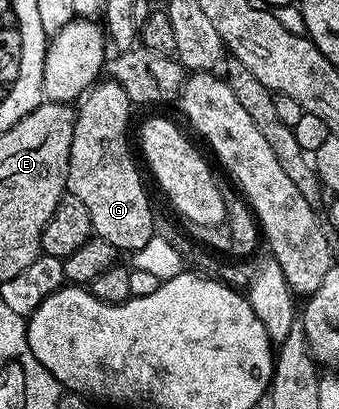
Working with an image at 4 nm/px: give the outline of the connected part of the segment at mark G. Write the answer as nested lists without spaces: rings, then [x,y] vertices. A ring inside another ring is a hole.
[[[110,79],[100,80],[91,86],[75,109],[75,126],[73,127],[73,143],[69,147],[69,163],[67,164],[66,192],[77,195],[81,203],[89,211],[91,232],[94,236],[105,239],[105,243],[113,243],[120,251],[134,251],[145,247],[151,237],[156,236],[155,213],[151,210],[151,201],[147,198],[147,189],[143,186],[143,177],[135,166],[135,157],[131,154],[133,141],[127,138],[127,128],[131,125],[131,109],[133,102],[121,87],[121,83]]]

